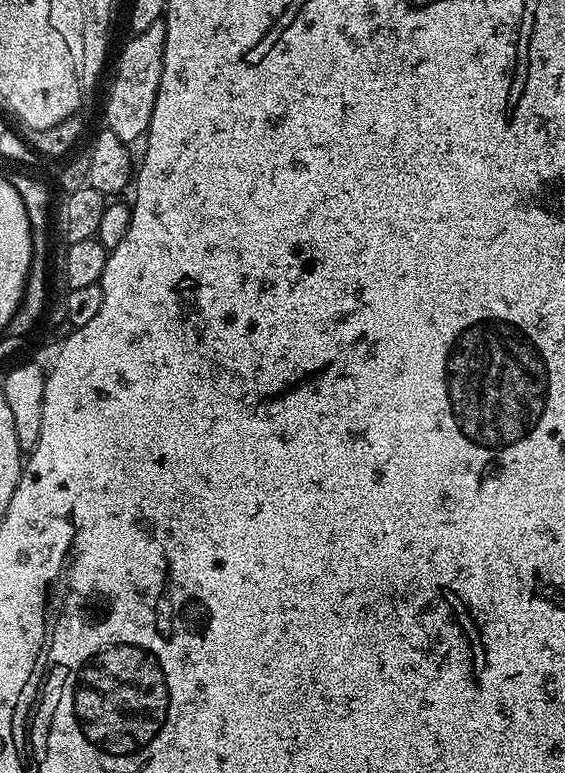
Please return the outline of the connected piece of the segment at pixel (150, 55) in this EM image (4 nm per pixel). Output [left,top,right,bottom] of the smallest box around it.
[104,19,166,146]

